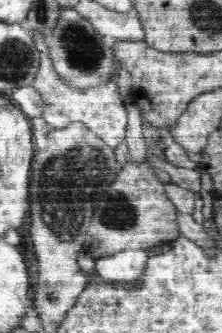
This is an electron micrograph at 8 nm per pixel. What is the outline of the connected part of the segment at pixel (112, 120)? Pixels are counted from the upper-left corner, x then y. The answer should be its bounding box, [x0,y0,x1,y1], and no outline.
[31,34,128,147]

